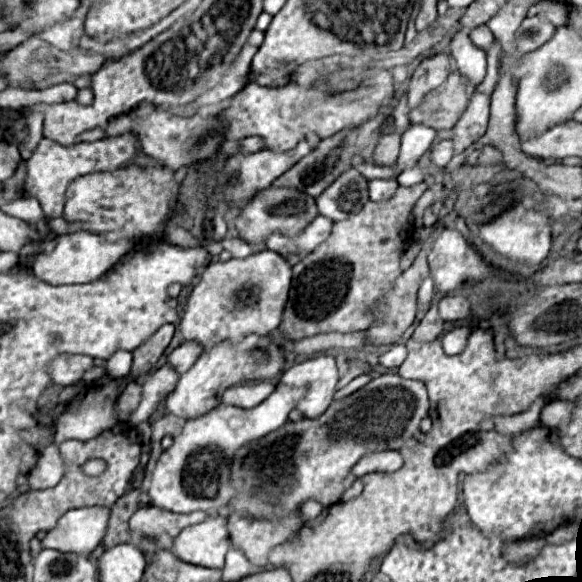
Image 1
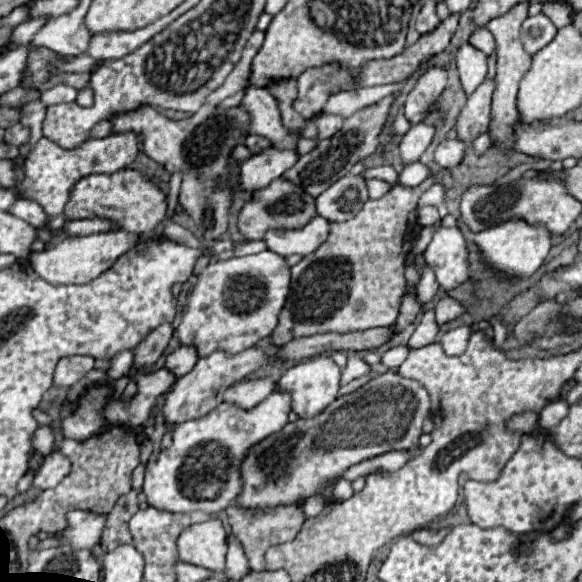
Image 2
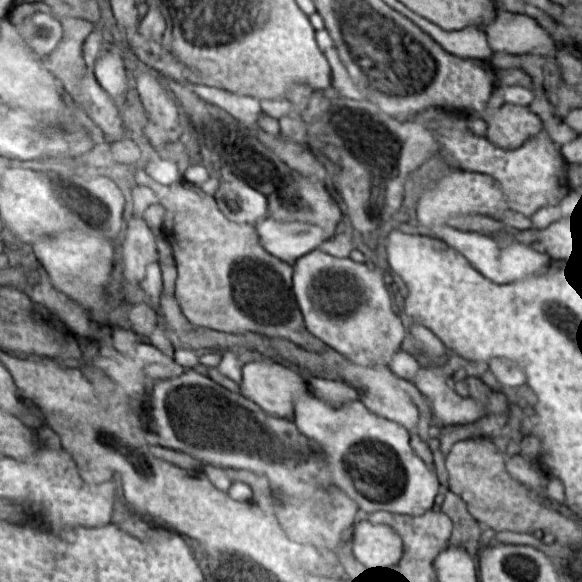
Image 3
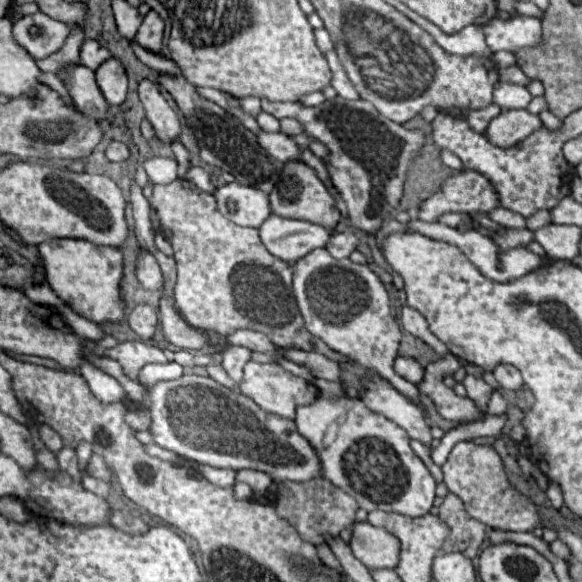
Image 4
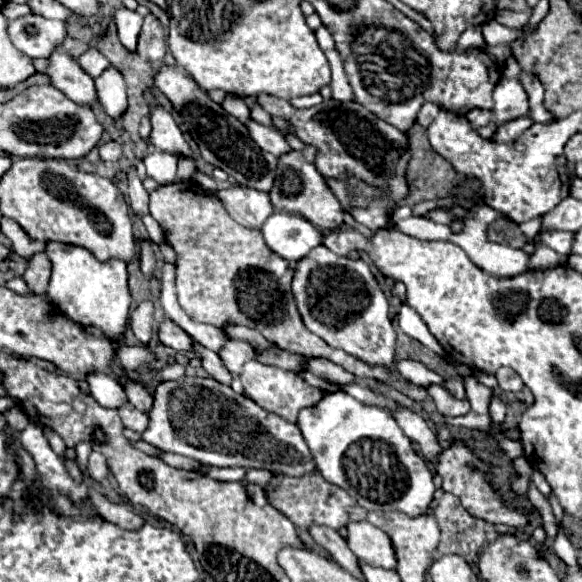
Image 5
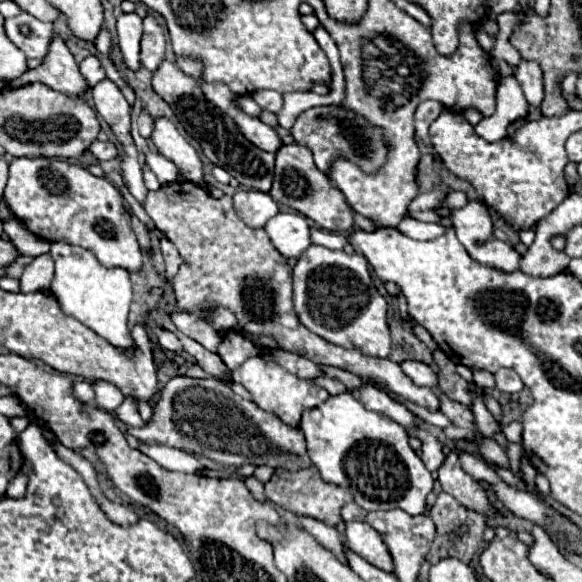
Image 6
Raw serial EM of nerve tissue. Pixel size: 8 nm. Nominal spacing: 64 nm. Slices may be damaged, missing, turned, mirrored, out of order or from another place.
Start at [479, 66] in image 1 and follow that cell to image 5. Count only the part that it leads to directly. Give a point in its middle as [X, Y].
[110, 88]

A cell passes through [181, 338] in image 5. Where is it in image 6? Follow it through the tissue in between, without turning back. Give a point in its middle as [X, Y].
[168, 340]

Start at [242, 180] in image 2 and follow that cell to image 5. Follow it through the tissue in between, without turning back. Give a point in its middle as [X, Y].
[268, 139]

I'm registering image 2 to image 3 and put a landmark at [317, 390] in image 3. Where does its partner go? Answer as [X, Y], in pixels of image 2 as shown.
[264, 390]

